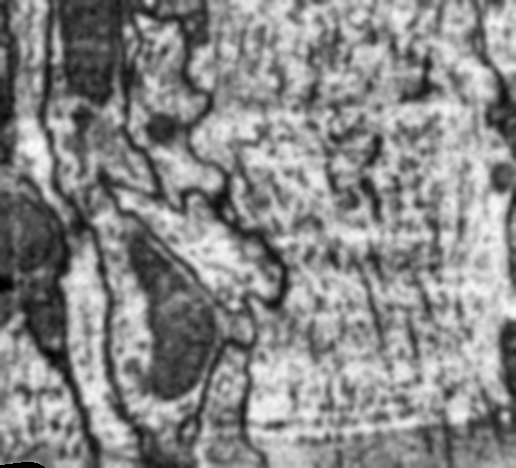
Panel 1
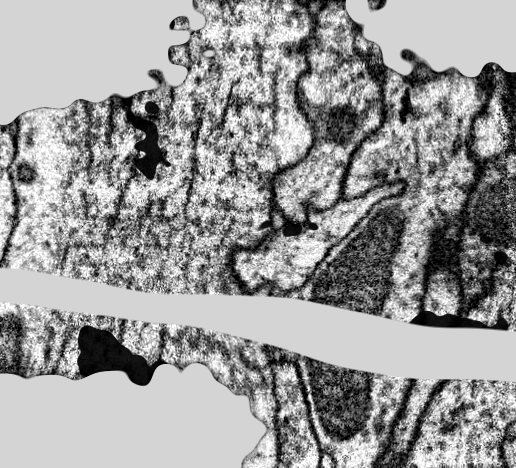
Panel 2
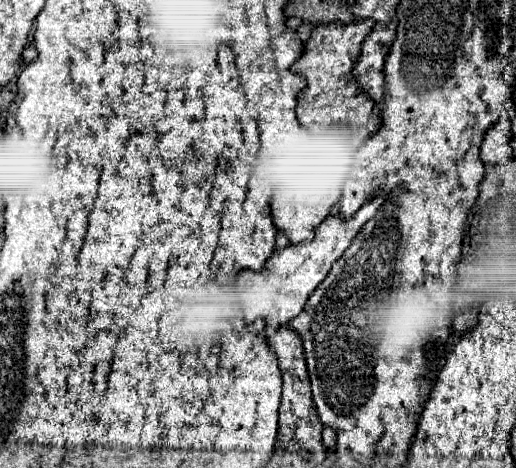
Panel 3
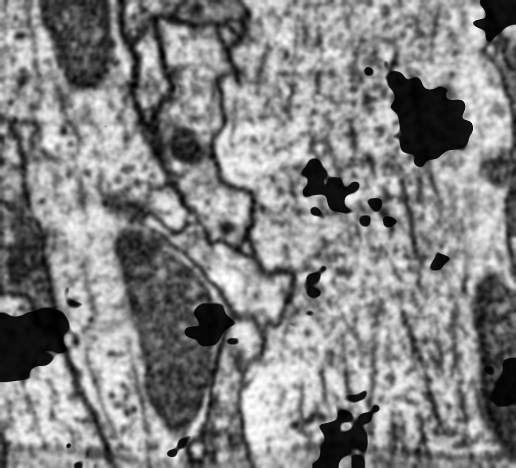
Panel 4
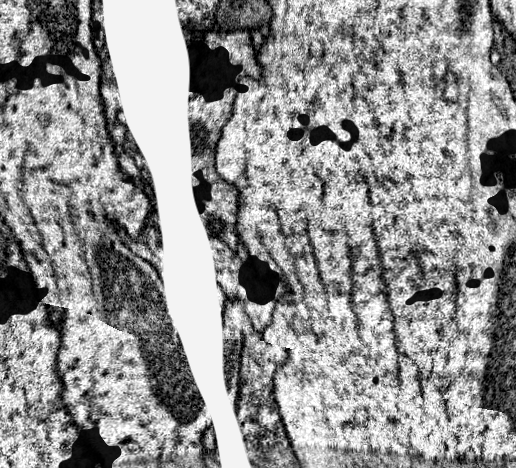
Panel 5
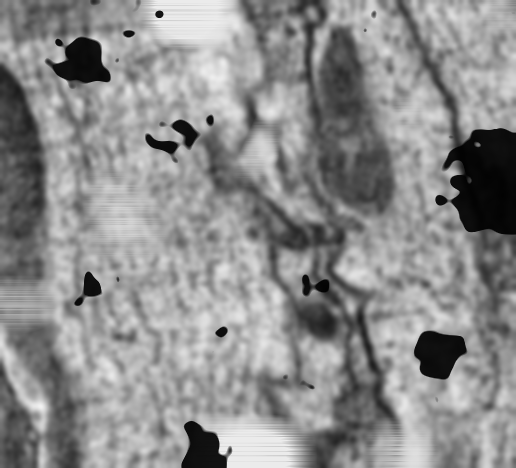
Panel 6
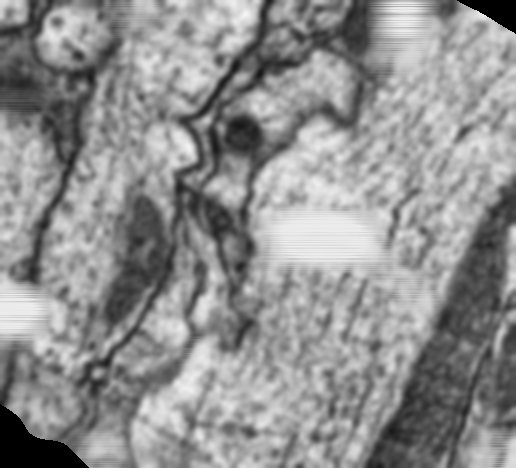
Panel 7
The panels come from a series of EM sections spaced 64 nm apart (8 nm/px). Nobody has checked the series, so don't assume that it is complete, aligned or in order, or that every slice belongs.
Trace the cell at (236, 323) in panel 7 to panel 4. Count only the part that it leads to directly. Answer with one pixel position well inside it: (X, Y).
(244, 284)

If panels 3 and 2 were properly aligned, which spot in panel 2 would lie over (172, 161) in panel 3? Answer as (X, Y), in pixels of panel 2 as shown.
(174, 149)

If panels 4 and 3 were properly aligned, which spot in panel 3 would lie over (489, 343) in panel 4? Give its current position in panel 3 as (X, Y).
(21, 330)

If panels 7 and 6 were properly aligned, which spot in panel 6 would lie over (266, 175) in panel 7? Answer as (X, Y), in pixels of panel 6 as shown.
(275, 297)

